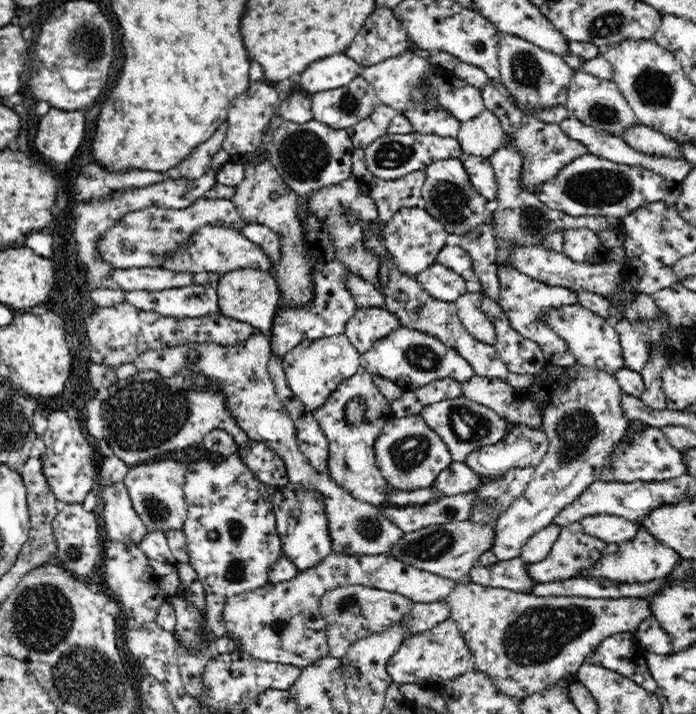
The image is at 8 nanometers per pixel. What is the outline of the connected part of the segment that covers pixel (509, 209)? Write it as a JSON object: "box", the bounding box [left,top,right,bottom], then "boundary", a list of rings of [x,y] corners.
{"box":[490,145,621,270],"boundary":[[[504,145],[496,150],[496,154],[490,156],[490,165],[494,169],[497,178],[497,209],[492,212],[492,225],[497,241],[497,262],[509,268],[516,270],[512,263],[514,250],[518,246],[540,246],[546,238],[553,232],[562,230],[588,228],[594,232],[613,231],[621,227],[621,219],[612,219],[606,216],[574,216],[552,210],[546,206],[534,191],[530,191],[522,185],[522,166],[523,157],[516,150],[516,146]]]}

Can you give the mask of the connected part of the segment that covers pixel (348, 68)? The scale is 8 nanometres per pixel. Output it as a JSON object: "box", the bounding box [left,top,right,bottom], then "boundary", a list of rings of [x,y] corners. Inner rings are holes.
{"box":[300,52,362,94],"boundary":[[[344,52],[310,64],[310,68],[306,68],[300,76],[300,86],[310,94],[330,91],[342,88],[360,74],[362,66]]]}

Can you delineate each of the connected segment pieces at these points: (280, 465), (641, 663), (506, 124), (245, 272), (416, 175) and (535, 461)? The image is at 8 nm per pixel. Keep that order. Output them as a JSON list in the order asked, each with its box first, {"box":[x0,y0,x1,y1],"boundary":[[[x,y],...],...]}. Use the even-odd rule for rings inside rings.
[{"box":[237,441,289,488],"boundary":[[[252,441],[250,447],[238,446],[237,452],[248,463],[257,479],[274,488],[281,488],[289,483],[287,470],[281,456],[266,446],[266,443]]]},{"box":[585,632,657,692],"boundary":[[[622,632],[614,634],[609,639],[604,640],[590,655],[586,658],[585,663],[590,665],[601,666],[608,670],[618,672],[622,676],[629,678],[638,686],[645,688],[648,692],[656,692],[657,684],[653,679],[652,672],[649,671],[649,665],[646,662],[645,650],[637,640],[635,640],[635,633]]]},{"box":[481,79,524,137],"boundary":[[[490,79],[481,88],[482,101],[485,102],[485,109],[492,111],[496,119],[502,121],[502,131],[506,131],[508,137],[514,137],[518,128],[522,126],[524,113],[512,104],[501,92],[498,79]]]},{"box":[215,268,280,336],"boundary":[[[240,268],[221,275],[215,285],[219,312],[234,320],[246,321],[268,336],[272,335],[273,320],[280,303],[280,289],[274,276],[265,269]]]},{"box":[352,149,425,222],"boundary":[[[355,149],[352,156],[352,174],[358,180],[363,193],[373,197],[377,203],[380,219],[389,222],[401,208],[416,208],[425,186],[425,172],[413,171],[396,180],[384,180],[370,173],[364,149]]]},{"box":[465,423,548,480],"boundary":[[[522,423],[513,424],[509,434],[500,443],[478,447],[467,454],[465,463],[485,480],[498,479],[508,471],[516,468],[535,467],[540,464],[548,450],[548,437],[544,433],[544,427],[528,427]]]}]

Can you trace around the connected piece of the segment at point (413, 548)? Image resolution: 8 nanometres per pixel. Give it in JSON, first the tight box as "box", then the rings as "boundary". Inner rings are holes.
{"box":[388,520,495,582],"boundary":[[[471,520],[433,524],[404,533],[397,543],[390,547],[388,554],[416,565],[418,569],[425,569],[458,582],[479,564],[483,552],[491,550],[494,535],[495,524],[479,524]]]}

